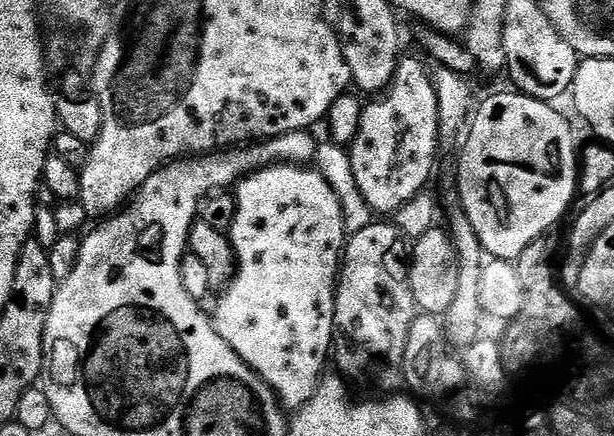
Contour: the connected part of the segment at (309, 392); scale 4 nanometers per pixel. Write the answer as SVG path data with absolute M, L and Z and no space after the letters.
M273 163L236 182L237 205L232 205L233 221L227 231L235 271L233 281L231 276L224 285L226 288L213 308L213 316L211 312L211 325L218 339L277 395L282 404L280 407L288 410L302 408L313 397L313 391L326 371L325 360L327 364L335 335L335 285L347 243L347 234L341 230L341 212L333 197L336 195L320 171L313 169L312 172L311 169L309 166Z

